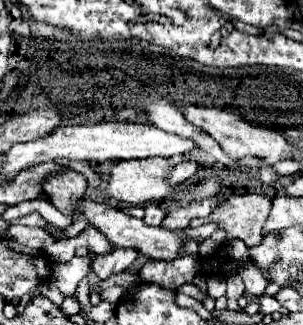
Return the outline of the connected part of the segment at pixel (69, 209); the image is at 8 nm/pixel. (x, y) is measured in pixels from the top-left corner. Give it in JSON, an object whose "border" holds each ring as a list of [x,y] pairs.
{"border":[[[74,170],[44,180],[44,194],[66,216],[74,216],[76,206],[86,196],[86,178]]]}

